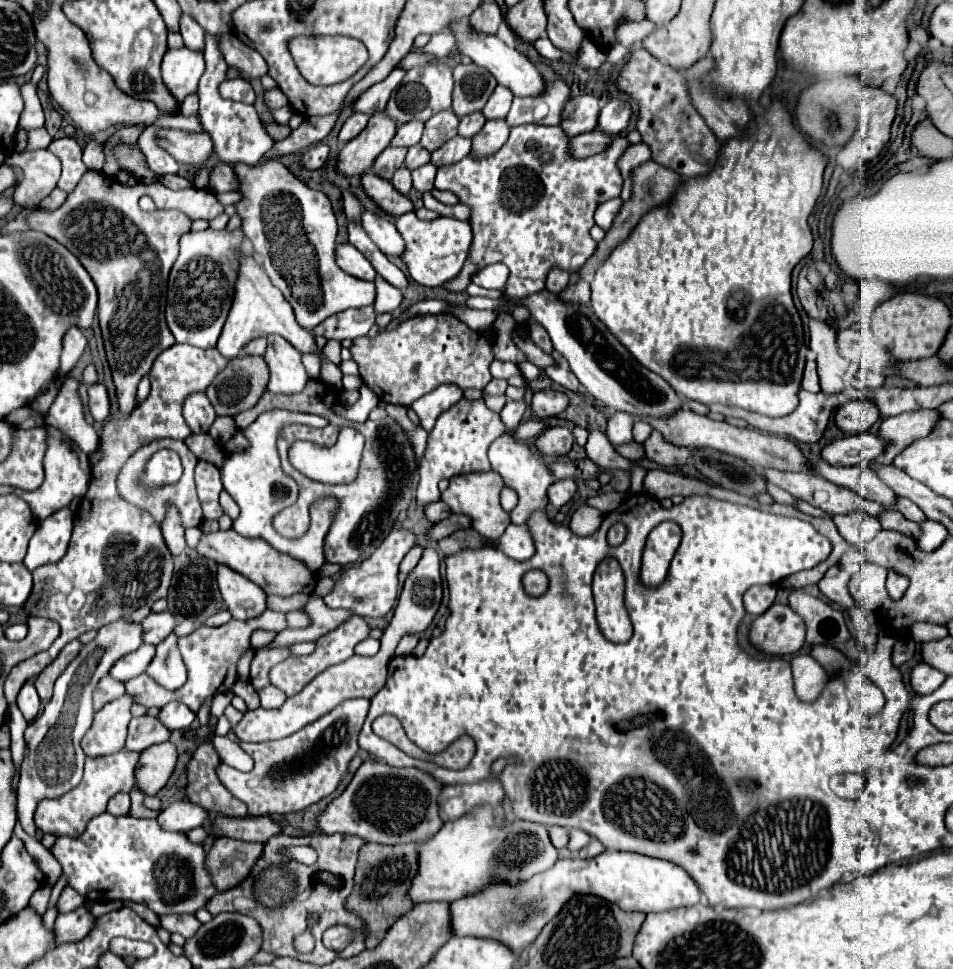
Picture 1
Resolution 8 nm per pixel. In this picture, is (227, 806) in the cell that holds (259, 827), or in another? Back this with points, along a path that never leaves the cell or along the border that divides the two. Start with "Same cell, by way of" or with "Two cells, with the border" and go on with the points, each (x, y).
Two cells, with the border (215, 816), (221, 815), (229, 818), (248, 817)

